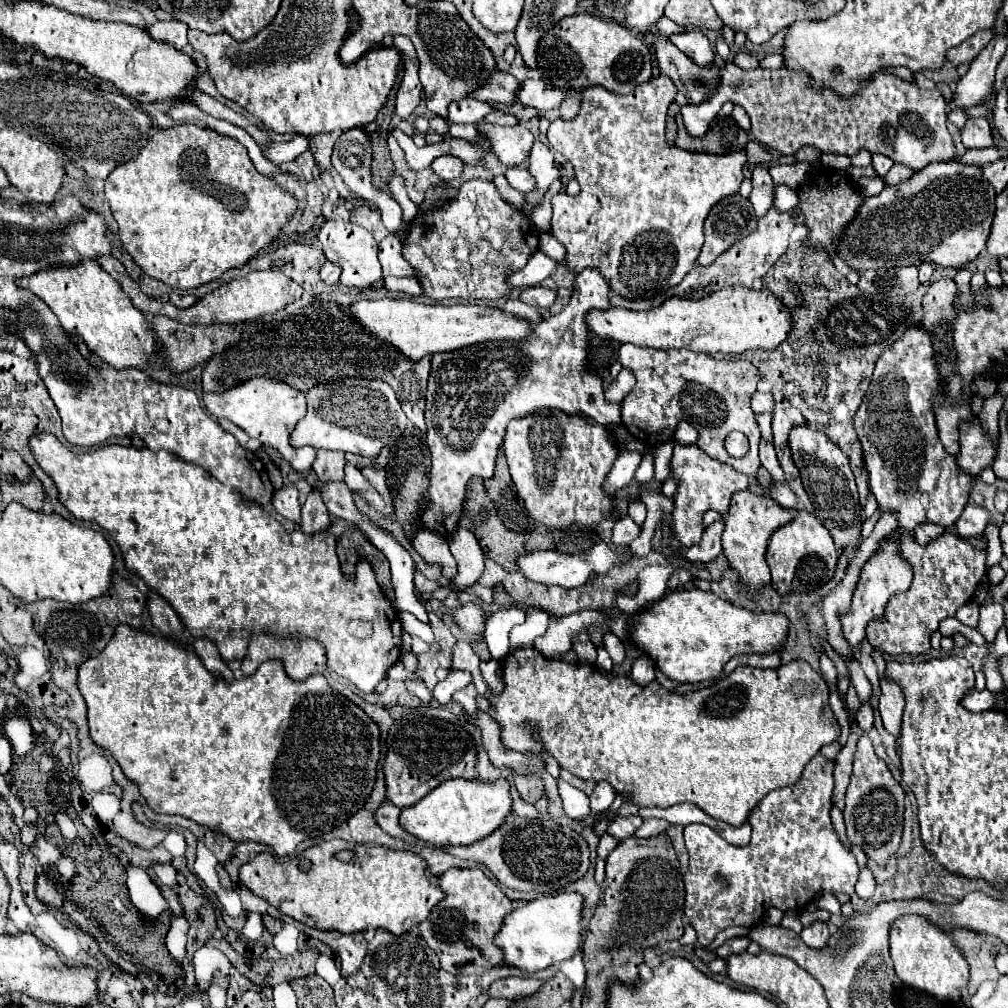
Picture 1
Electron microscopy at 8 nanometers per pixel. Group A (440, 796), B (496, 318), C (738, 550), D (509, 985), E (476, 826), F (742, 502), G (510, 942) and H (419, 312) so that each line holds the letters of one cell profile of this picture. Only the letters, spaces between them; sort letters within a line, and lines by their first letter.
A E
B H
C F
D
G

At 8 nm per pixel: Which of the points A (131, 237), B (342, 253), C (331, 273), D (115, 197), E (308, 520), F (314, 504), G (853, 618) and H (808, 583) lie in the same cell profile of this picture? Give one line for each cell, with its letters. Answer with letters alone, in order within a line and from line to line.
A D
B
C
E F
G
H

